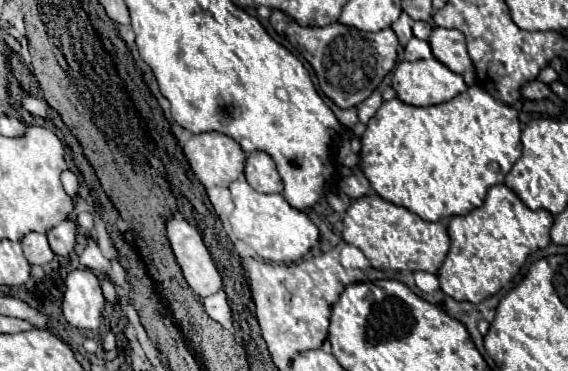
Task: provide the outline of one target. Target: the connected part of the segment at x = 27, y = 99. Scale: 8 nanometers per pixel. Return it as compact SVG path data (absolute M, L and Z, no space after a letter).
M24 94L24 98L22 98L22 108L43 119L49 115L49 107L45 102L35 96L28 96L28 94Z

